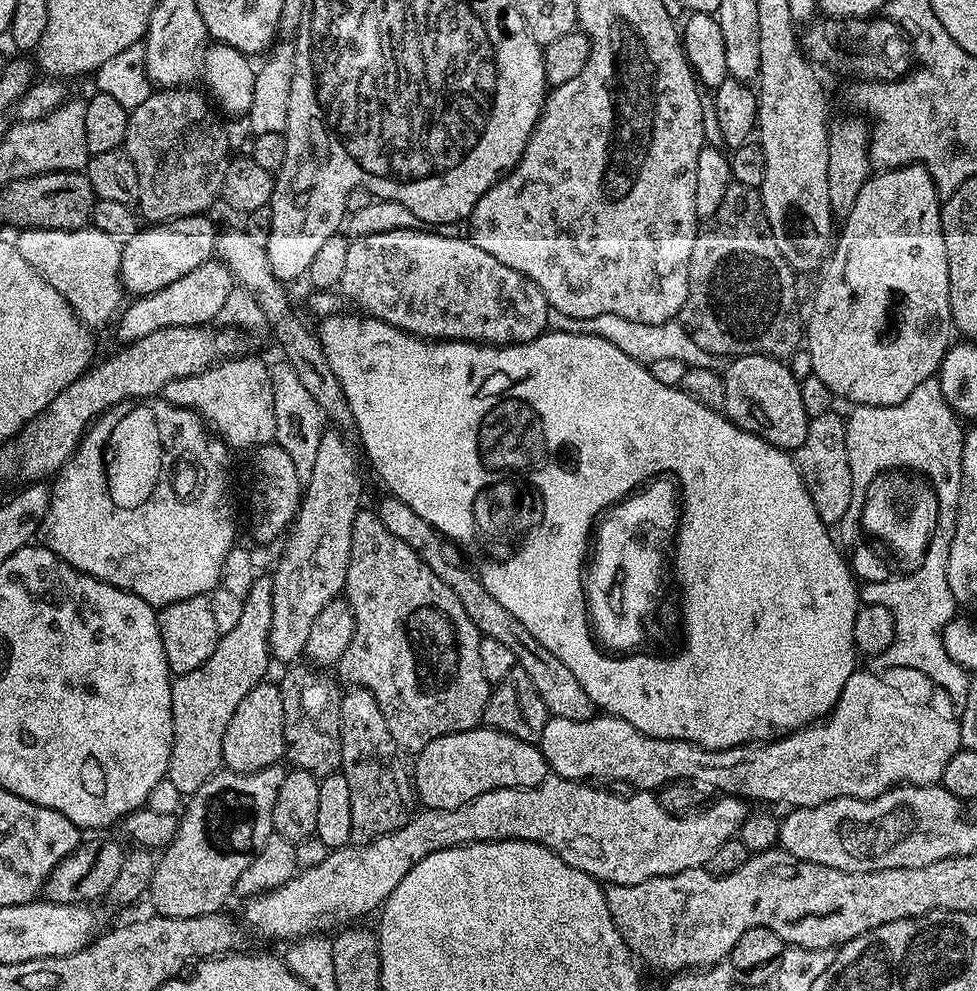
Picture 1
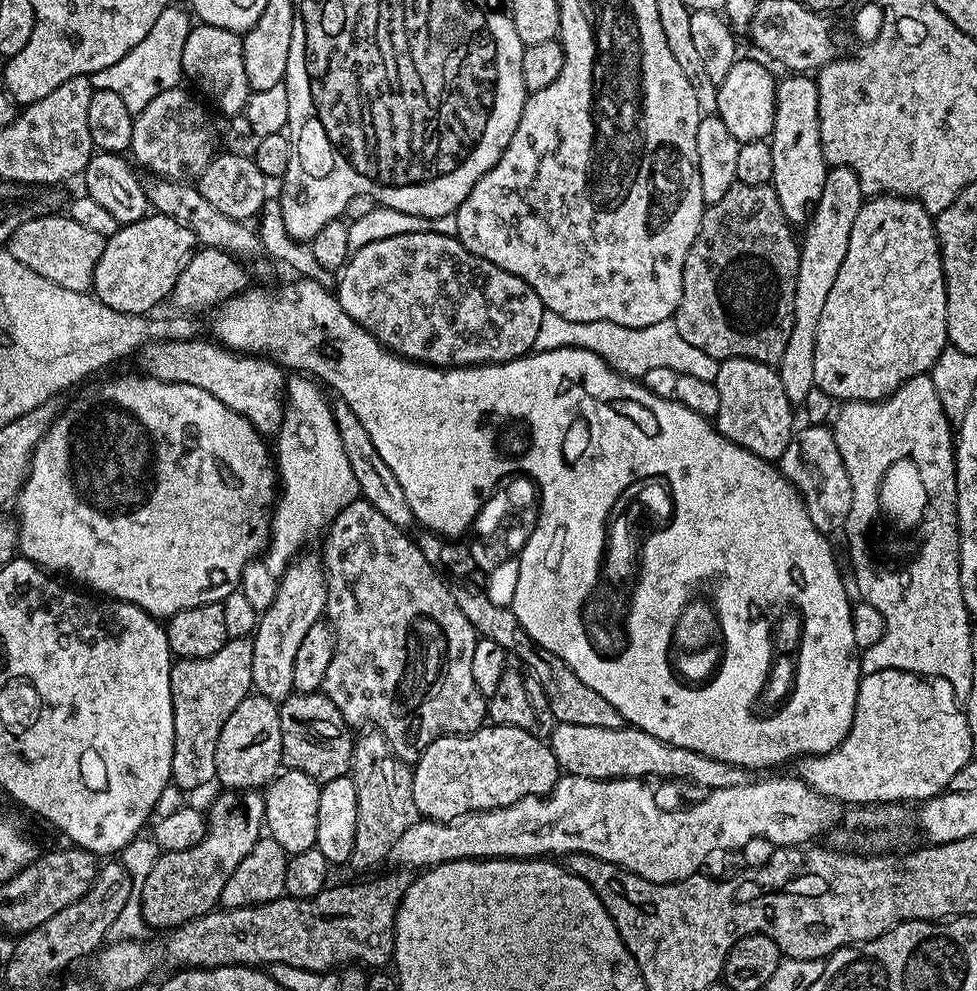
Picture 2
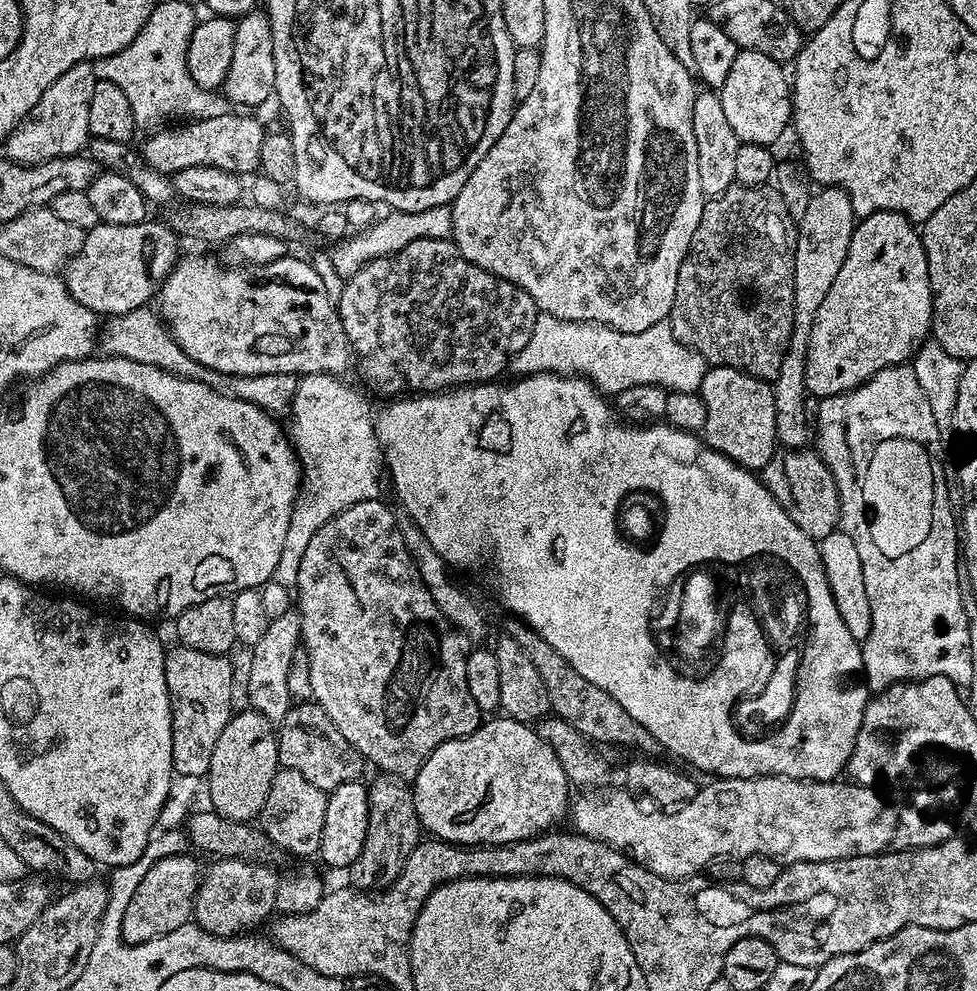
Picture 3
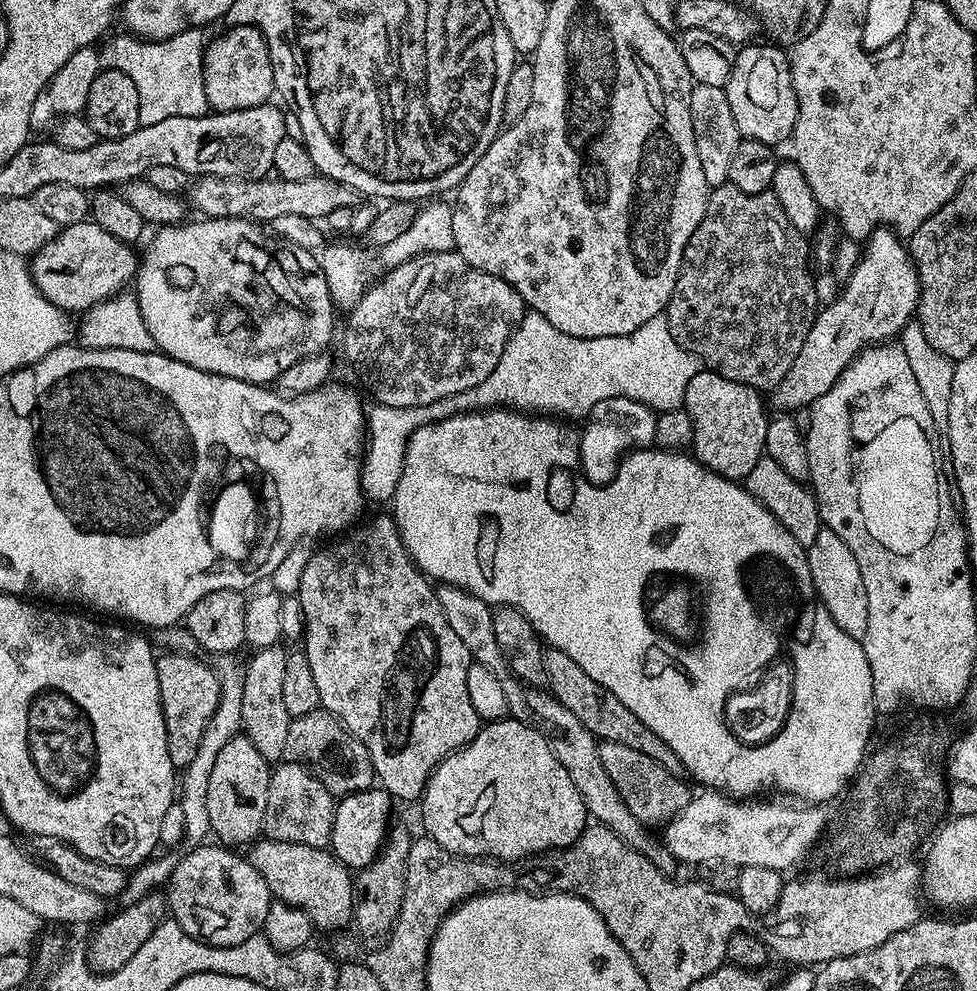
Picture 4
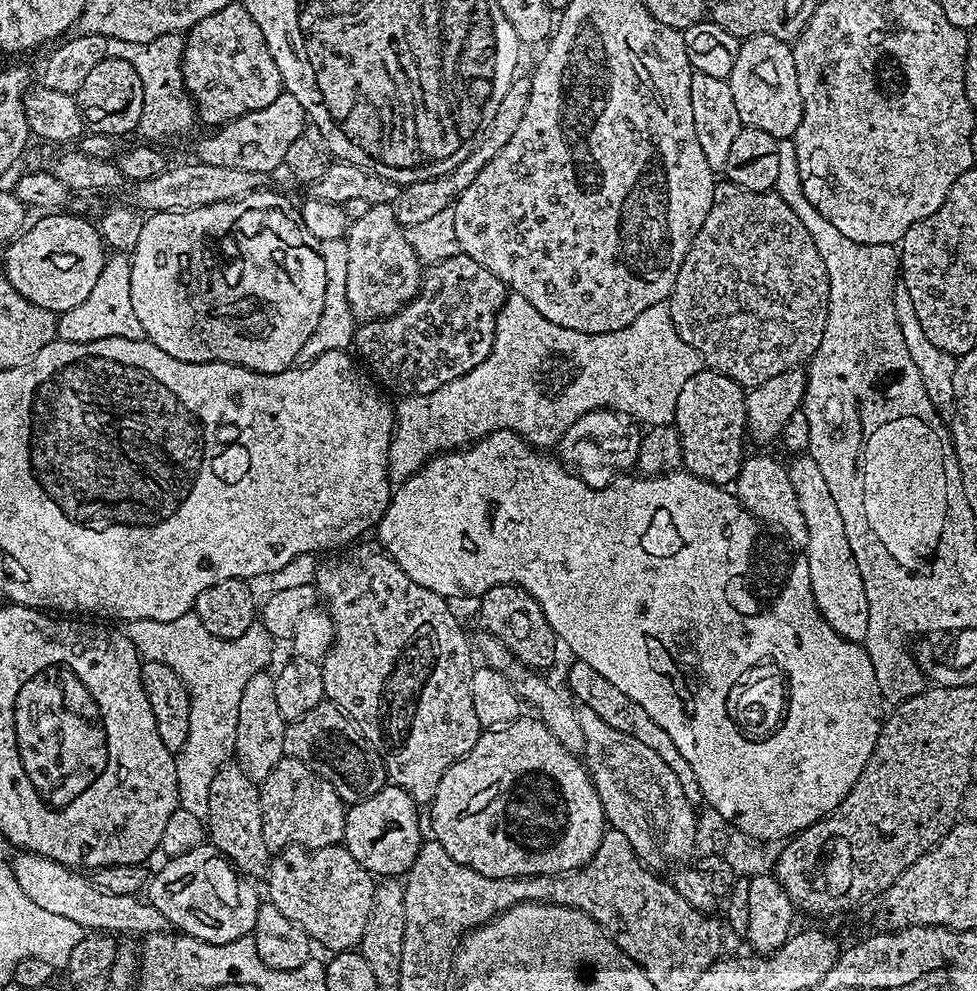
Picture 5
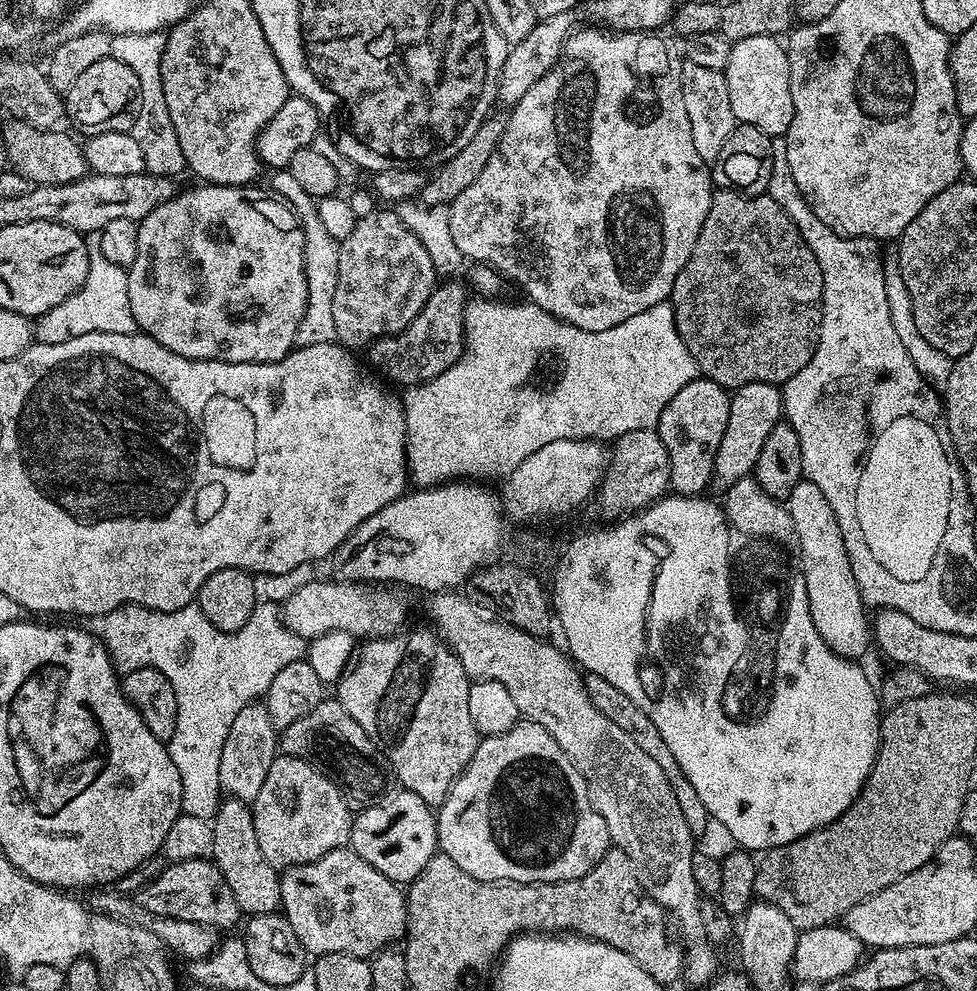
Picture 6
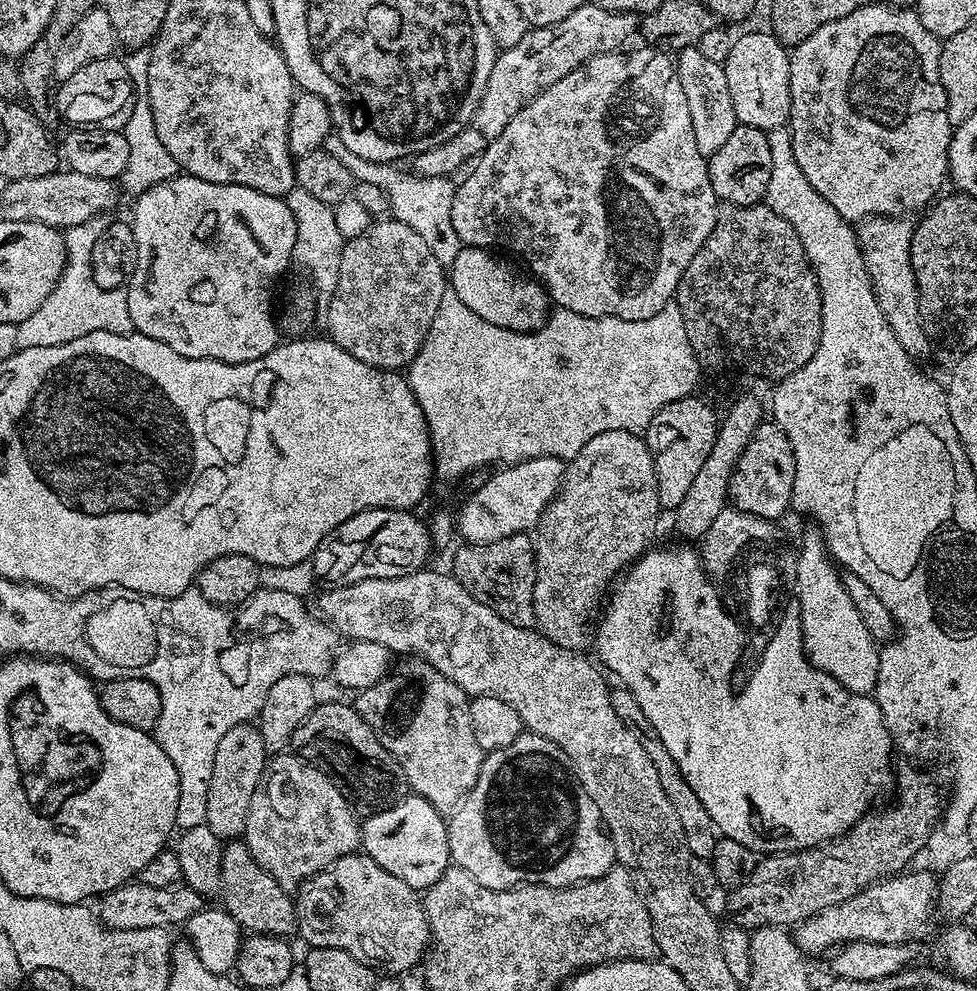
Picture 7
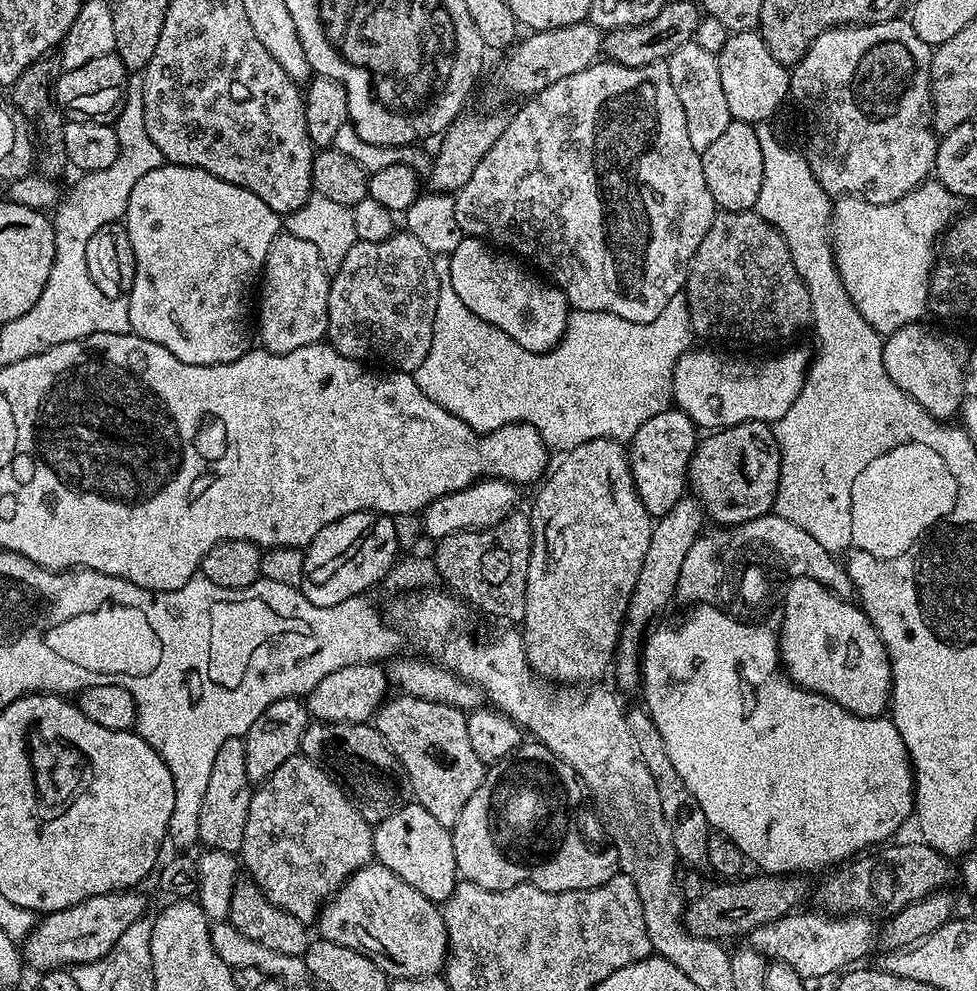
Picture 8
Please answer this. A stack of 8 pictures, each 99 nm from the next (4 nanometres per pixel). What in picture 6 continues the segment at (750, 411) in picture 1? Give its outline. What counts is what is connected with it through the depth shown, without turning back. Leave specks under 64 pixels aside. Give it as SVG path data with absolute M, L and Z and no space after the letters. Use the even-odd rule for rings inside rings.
M697 378L690 381L662 410L660 421L656 424L655 431L660 435L662 446L666 446L666 454L670 462L670 478L668 483L673 493L681 496L700 496L703 488L709 487L712 480L714 458L718 454L718 445L722 443L722 434L726 434L726 418L730 418L730 402L732 397L729 389L723 388L718 382Z

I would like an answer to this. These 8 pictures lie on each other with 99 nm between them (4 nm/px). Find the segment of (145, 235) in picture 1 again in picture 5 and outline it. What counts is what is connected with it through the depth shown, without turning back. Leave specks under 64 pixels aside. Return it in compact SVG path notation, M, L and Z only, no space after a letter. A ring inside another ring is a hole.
M44 214L36 225L25 227L14 240L7 241L4 252L4 268L2 275L8 279L10 286L29 300L34 306L42 306L54 313L74 310L81 302L86 302L90 290L94 290L94 282L98 282L98 274L102 274L102 266L106 259L106 245L100 238L95 223L83 220L80 216L60 216L64 214Z

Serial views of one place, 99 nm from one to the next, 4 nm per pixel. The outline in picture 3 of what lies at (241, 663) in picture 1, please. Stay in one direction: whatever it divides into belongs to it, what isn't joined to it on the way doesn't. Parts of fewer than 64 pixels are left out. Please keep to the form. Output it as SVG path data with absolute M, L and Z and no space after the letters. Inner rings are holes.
M176 646L173 652L171 649L165 655L166 686L172 707L172 766L177 777L207 777L210 770L210 754L214 754L214 746L218 746L218 737L222 735L222 730L226 730L226 722L234 715L232 687L236 684L236 672L228 659L227 655L215 656L183 646Z

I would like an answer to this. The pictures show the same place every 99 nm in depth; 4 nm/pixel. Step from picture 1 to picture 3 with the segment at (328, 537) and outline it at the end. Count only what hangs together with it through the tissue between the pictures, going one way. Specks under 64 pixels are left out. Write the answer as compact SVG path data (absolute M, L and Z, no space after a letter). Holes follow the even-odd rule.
M289 610L281 617L269 619L262 638L250 648L252 661L248 664L248 700L251 711L265 716L274 726L279 726L292 708L294 701L290 698L289 671L290 658L294 658L294 650L301 647L300 614Z

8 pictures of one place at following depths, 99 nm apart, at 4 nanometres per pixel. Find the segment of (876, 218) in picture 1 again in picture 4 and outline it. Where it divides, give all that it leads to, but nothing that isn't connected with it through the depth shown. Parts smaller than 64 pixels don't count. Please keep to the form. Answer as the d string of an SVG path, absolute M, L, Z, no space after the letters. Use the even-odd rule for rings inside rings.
M875 228L863 248L864 253L849 274L840 297L817 311L810 334L806 334L806 342L802 342L802 350L786 370L786 376L771 389L776 410L807 409L834 386L860 349L891 341L907 326L908 319L915 317L920 283L905 241L891 228Z

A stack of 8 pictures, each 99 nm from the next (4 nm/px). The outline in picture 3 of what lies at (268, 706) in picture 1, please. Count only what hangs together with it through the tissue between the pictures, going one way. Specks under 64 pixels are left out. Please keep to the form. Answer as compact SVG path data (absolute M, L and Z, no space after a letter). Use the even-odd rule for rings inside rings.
M237 711L226 722L226 730L218 737L218 746L210 754L210 770L206 777L211 811L227 820L252 822L266 806L266 794L270 794L270 782L280 768L278 758L277 729L258 712Z

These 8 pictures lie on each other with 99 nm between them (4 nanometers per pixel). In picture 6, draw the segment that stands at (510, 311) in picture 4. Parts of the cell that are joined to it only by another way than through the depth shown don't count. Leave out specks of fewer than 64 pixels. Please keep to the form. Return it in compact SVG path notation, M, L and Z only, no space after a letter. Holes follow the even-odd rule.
M452 278L447 282L437 283L421 312L417 314L408 326L396 335L384 336L374 341L367 349L366 354L368 354L369 362L377 368L375 371L385 381L393 380L394 383L400 384L399 386L425 384L427 380L432 380L438 374L442 374L442 370L450 367L464 352L464 305L466 303L466 295L464 296L464 288L458 281L459 279Z

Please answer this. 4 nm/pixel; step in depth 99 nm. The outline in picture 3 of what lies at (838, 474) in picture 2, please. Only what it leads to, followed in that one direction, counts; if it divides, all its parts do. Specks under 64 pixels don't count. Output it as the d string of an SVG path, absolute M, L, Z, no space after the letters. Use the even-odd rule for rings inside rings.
M777 450L762 469L762 479L766 490L778 498L782 510L798 525L798 530L806 530L811 540L819 542L826 534L840 528L840 499L834 474L816 450Z

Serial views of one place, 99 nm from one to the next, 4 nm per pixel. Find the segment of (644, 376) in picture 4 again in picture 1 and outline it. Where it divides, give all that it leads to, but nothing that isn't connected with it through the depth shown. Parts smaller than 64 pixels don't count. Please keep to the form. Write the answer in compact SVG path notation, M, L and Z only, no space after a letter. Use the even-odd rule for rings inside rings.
M549 311L548 328L554 332L601 336L606 338L606 342L614 342L614 346L618 346L622 354L630 354L630 358L634 358L639 364L651 366L654 362L658 362L658 358L675 358L689 368L719 369L722 364L721 357L710 354L710 350L702 350L702 346L694 342L694 338L679 319L667 320L661 324L647 324L622 318L618 314L598 314L598 318L570 318L570 314Z

